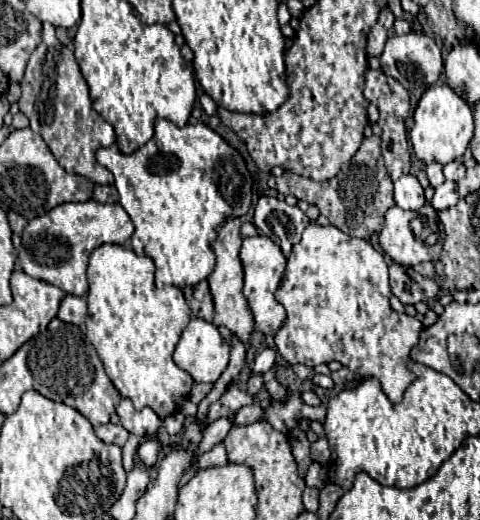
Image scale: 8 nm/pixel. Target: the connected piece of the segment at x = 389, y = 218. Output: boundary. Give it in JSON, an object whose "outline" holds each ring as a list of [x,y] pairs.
{"outline":[[[393,205],[385,213],[385,225],[379,233],[379,245],[381,249],[399,265],[413,267],[423,261],[435,261],[439,257],[439,237],[435,235],[433,223],[431,223],[431,239],[421,239],[413,233],[411,229],[411,219],[413,217],[425,217],[425,219],[435,219],[433,215],[425,215],[423,211],[405,211],[397,205]]]}

